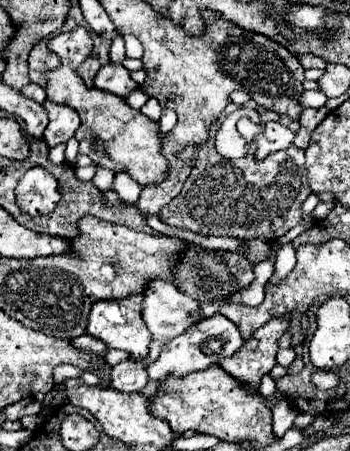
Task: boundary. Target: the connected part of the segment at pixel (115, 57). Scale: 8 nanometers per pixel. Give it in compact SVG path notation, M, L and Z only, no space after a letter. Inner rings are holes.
M119 36L119 38L113 40L113 44L111 44L111 62L121 64L123 60L125 60L125 46L123 46L121 36Z

